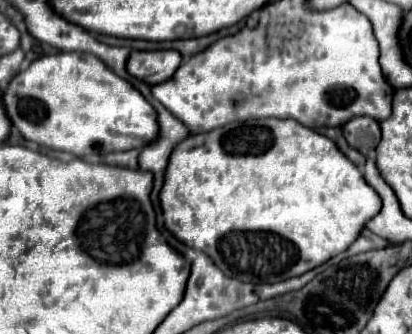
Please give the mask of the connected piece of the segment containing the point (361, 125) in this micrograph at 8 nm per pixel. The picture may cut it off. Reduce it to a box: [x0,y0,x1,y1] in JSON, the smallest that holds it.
[342,117,380,155]

